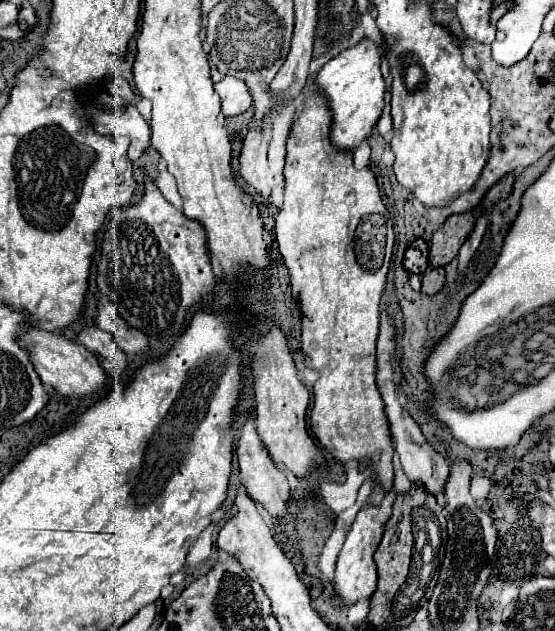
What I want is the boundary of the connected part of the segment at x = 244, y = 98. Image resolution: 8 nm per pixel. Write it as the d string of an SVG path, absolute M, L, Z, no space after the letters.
M225 77L223 81L215 83L215 91L221 97L221 109L225 117L233 117L245 113L253 105L253 97L245 81L237 81L237 77Z

